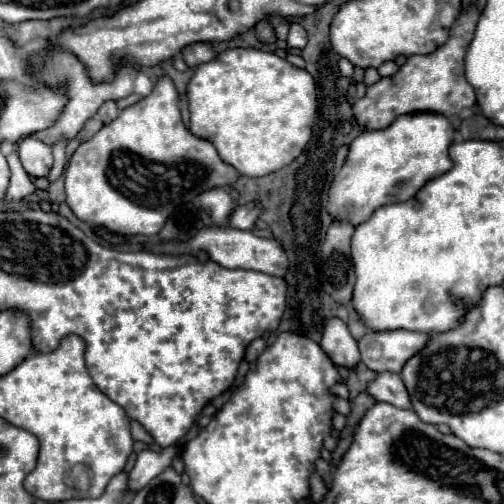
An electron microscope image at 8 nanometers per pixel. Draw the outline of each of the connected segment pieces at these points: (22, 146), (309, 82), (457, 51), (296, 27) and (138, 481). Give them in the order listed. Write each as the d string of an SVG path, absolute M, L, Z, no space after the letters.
M29 136L19 142L19 158L29 176L43 178L49 174L53 166L53 156L51 156L51 146L45 142L37 140L35 136Z
M231 48L217 54L213 60L199 64L187 84L187 96L191 132L209 140L217 148L221 160L231 164L243 176L265 176L291 164L309 142L317 114L317 90L313 76L273 52L255 48Z
M475 4L461 8L457 20L449 30L449 40L439 46L431 54L415 54L409 56L407 62L387 78L367 86L367 94L353 104L353 116L359 126L365 130L381 130L387 128L397 116L411 112L435 112L445 118L457 116L463 108L471 108L475 104L473 86L465 80L465 48L469 48L469 40L473 38L473 28L477 26L479 10Z
M291 24L289 36L287 36L287 46L289 48L305 48L307 44L307 32L301 24Z
M167 446L161 450L141 450L135 462L135 468L129 474L129 490L141 490L155 476L171 466L173 456L179 452L177 446Z

